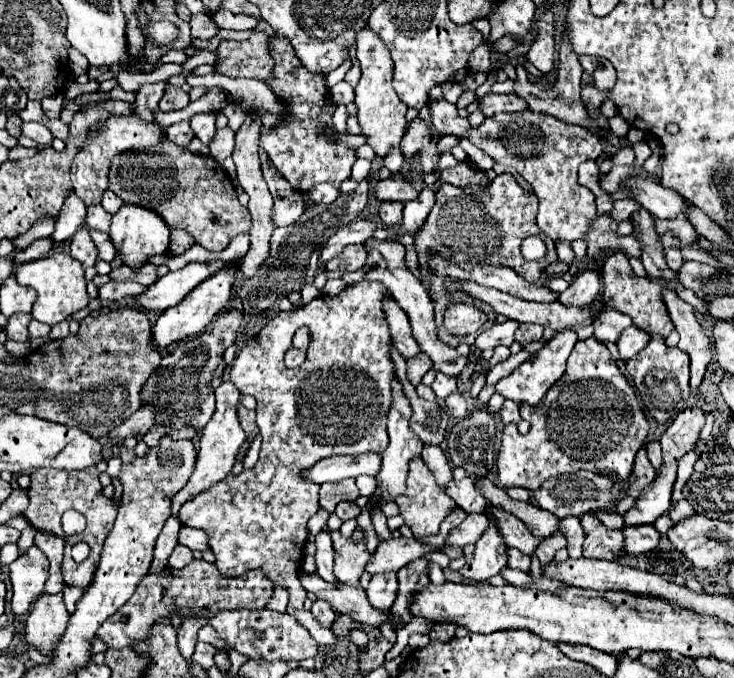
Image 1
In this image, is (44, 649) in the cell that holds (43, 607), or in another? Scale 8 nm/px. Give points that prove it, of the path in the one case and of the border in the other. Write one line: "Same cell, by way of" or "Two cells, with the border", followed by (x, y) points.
Same cell, by way of (47, 638)

